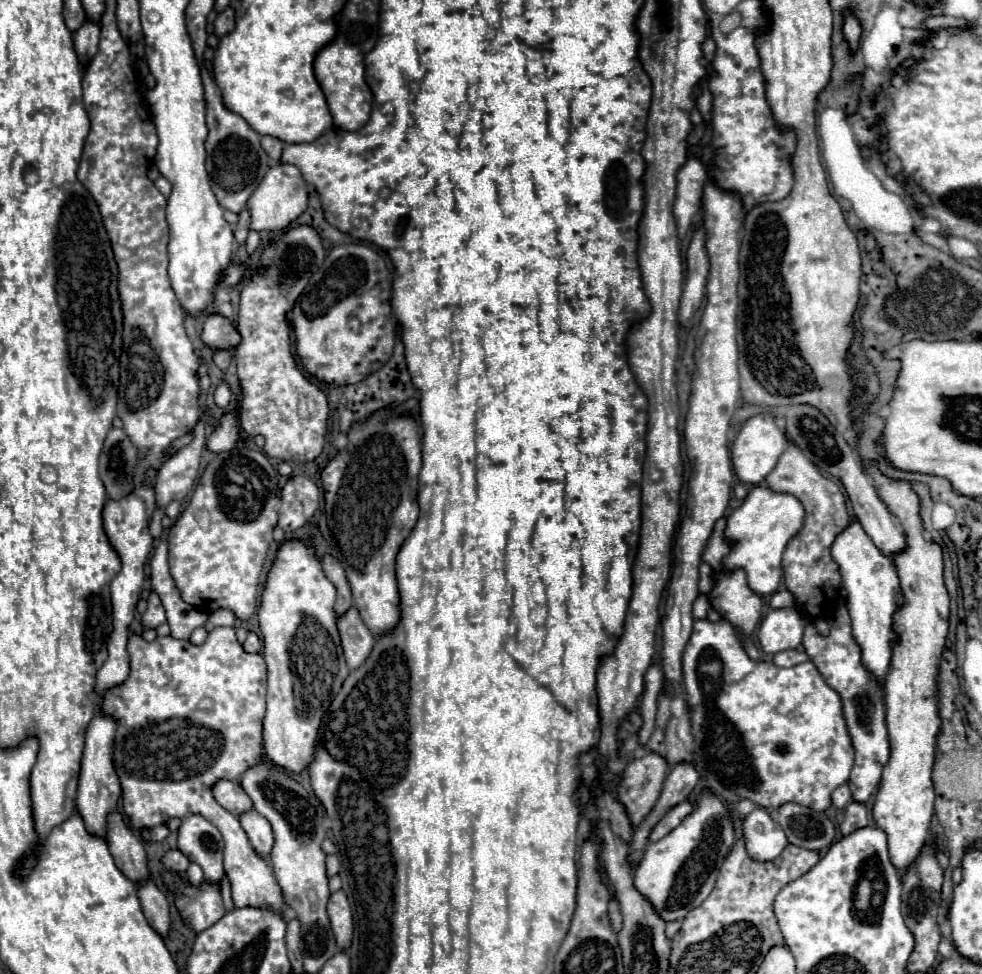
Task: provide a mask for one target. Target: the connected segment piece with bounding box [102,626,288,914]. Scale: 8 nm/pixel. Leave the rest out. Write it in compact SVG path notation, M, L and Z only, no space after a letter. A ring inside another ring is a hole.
M214 628L202 646L192 646L188 640L176 640L172 636L146 642L138 634L130 634L130 678L104 698L104 712L118 718L118 732L114 742L114 764L122 784L122 808L134 828L152 828L166 824L170 818L184 818L188 814L200 814L210 820L224 838L224 872L230 880L232 900L236 908L264 908L278 914L286 912L286 902L280 886L276 886L274 872L250 844L238 818L224 810L212 796L212 784L216 780L238 780L244 768L250 768L260 760L262 742L262 718L266 710L266 664L260 654L248 656L238 644L234 628ZM114 700L126 704L130 726L116 712Z

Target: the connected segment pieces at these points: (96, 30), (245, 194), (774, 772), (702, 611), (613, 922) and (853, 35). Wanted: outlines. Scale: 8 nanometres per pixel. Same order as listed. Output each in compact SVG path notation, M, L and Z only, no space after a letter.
M86 20L76 32L74 32L74 48L78 52L78 58L88 64L88 60L96 54L96 44L100 38L100 24Z
M202 68L202 82L204 82L204 90L206 90L206 102L208 102L206 170L210 176L210 186L222 208L226 208L230 212L240 212L244 208L246 200L250 198L250 194L258 188L260 180L264 178L264 172L268 170L268 156L260 146L260 134L254 132L242 116L224 108L220 94L216 94L216 84L212 82L206 68Z
M694 620L694 630L692 630L692 636L690 636L688 644L686 644L684 658L682 658L682 678L684 678L682 682L684 682L684 690L686 690L686 702L688 702L688 708L690 708L692 738L694 738L694 758L696 758L696 764L700 768L704 768L704 772L708 776L708 786L718 796L722 796L724 800L730 800L730 802L744 798L744 800L750 800L756 806L766 808L766 810L768 808L776 810L782 804L796 802L800 806L812 808L816 812L824 812L832 804L830 794L838 786L848 782L848 776L850 776L850 770L852 770L852 764L854 764L854 748L852 748L852 740L850 740L848 728L846 728L840 694L824 682L824 678L818 672L818 668L814 666L814 662L804 662L804 664L798 664L798 666L792 666L792 668L778 668L772 662L754 662L744 652L742 644L738 642L738 638L734 634L734 628L730 626L730 622L720 620L720 622L714 624L710 620Z
M704 594L698 596L696 602L694 602L694 618L706 618L708 616L708 610L710 610L708 598Z
M612 900L610 906L608 906L608 916L610 916L610 926L612 930L618 934L618 930L622 928L622 914L620 914L620 908L618 908L618 902Z
M848 14L848 16L846 16L846 20L844 20L844 36L848 36L848 44L850 44L850 48L852 48L852 50L856 50L856 48L858 48L860 32L862 32L860 22L856 20L856 16Z

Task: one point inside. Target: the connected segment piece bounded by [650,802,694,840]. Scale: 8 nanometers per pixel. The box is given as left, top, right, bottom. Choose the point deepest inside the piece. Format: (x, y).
(678, 814)

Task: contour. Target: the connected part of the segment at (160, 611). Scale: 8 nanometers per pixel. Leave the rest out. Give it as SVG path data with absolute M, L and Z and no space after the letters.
M152 592L150 598L148 598L148 608L142 614L142 626L144 628L158 628L162 622L166 622L164 608L162 608L160 598L156 596L156 592Z

